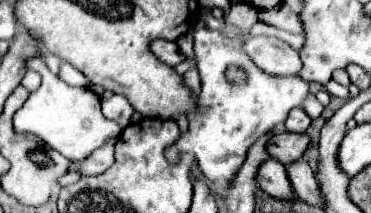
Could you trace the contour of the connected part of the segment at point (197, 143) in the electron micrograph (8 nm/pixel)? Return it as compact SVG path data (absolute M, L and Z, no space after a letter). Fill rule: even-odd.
M210 29L194 31L194 55L198 61L198 71L202 79L202 91L198 95L200 109L190 121L186 135L166 151L170 161L176 161L180 151L194 151L198 165L206 179L212 179L222 193L232 185L234 173L238 173L242 161L246 159L248 147L270 129L284 123L290 109L300 107L306 99L308 83L300 77L276 77L258 69L252 59L242 51L244 41L232 41L224 33ZM228 67L240 67L248 77L244 83L232 83L226 77Z

